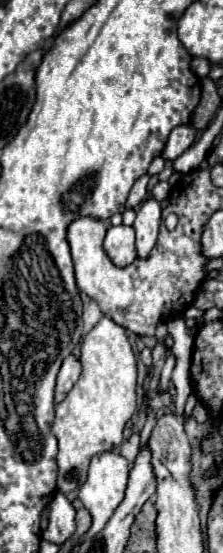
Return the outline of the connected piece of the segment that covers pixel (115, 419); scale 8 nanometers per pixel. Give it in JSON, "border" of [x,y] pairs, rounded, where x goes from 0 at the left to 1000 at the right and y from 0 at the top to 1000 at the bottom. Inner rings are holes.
{"border":[[[466,571],[368,615],[359,658],[368,658],[368,676],[332,694],[332,702],[305,709],[305,716],[251,734],[251,756],[233,767],[233,781],[260,792],[260,810],[269,810],[260,814],[260,890],[296,897],[323,897],[386,872],[395,835],[413,832],[422,821],[538,810],[556,770],[614,741],[614,647],[574,618],[565,597],[538,586]]]}

